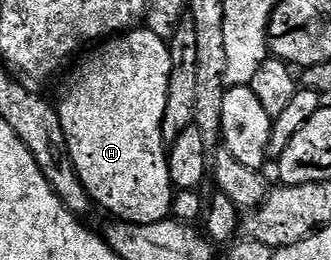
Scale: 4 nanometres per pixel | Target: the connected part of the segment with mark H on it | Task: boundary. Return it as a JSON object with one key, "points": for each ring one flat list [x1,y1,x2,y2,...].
{"points":[[136,27,127,30,126,33,108,37,98,47,92,48,86,54,83,66,79,69,79,78,75,81,75,86,67,93,63,105,58,106,60,122,63,125,64,135,67,136,68,149,71,152,72,163,78,173,78,178,82,186,89,192,96,193,103,201,108,201,111,205,116,205,119,209,124,209,124,214,138,219,140,222,165,221,172,216,172,205,175,201,177,186,171,176,171,162,169,160,169,145,164,141,162,135,163,120,165,119,166,101,169,99,170,77,171,77,171,50,168,42,163,42,163,37,159,33,154,33,151,29]]}

